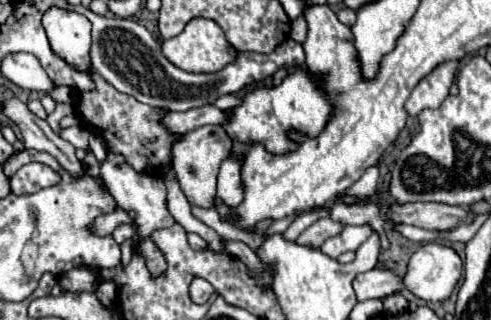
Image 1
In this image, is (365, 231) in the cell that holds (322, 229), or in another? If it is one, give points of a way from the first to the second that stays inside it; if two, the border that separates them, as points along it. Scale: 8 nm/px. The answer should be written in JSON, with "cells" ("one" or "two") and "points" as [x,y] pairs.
{"cells":"two","points":[[320,249],[320,247],[329,238],[337,236],[337,234],[339,234],[339,232],[341,232],[341,230],[343,230],[344,227]]}

